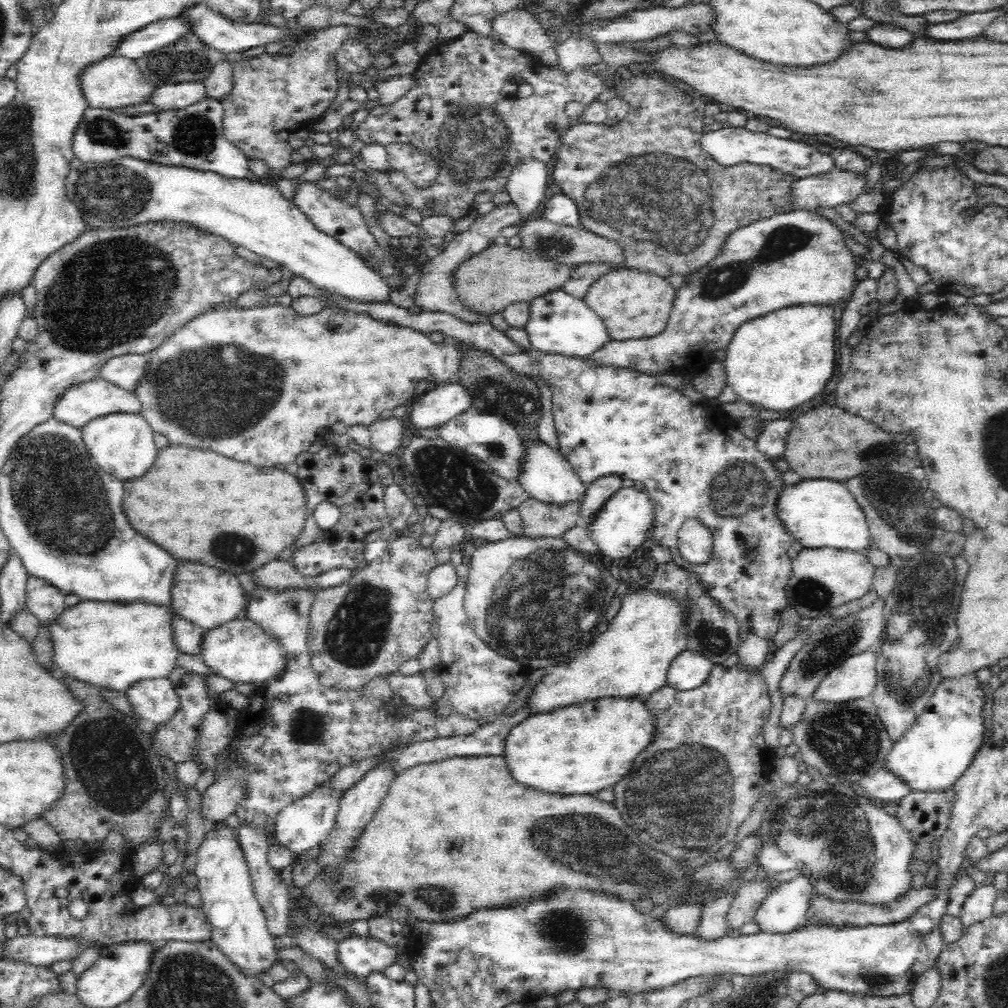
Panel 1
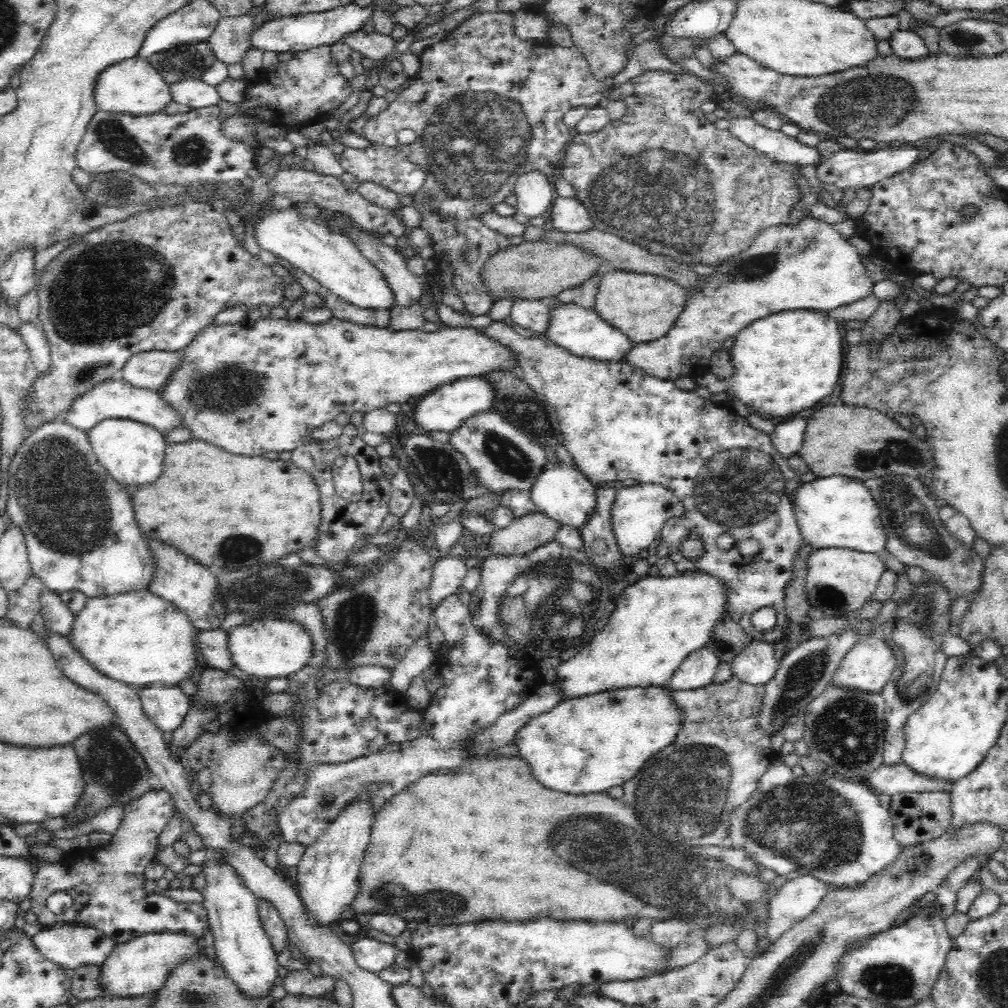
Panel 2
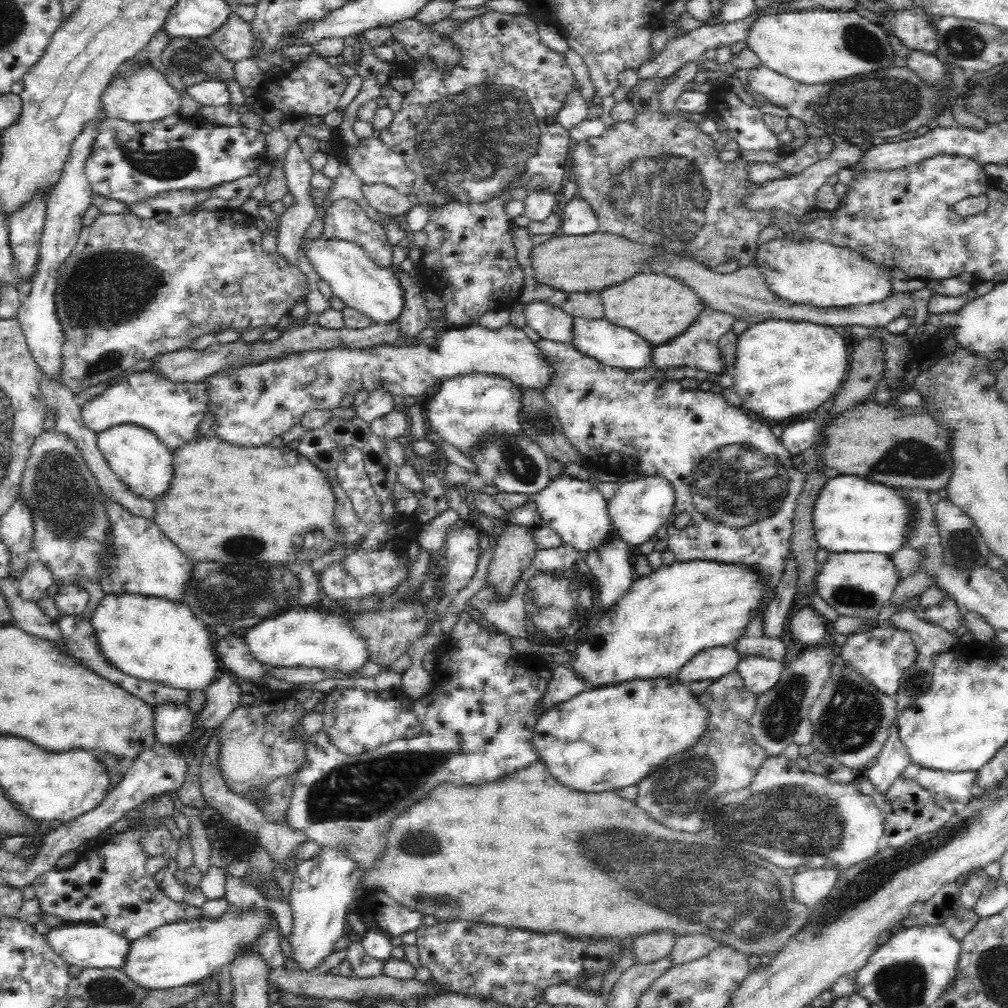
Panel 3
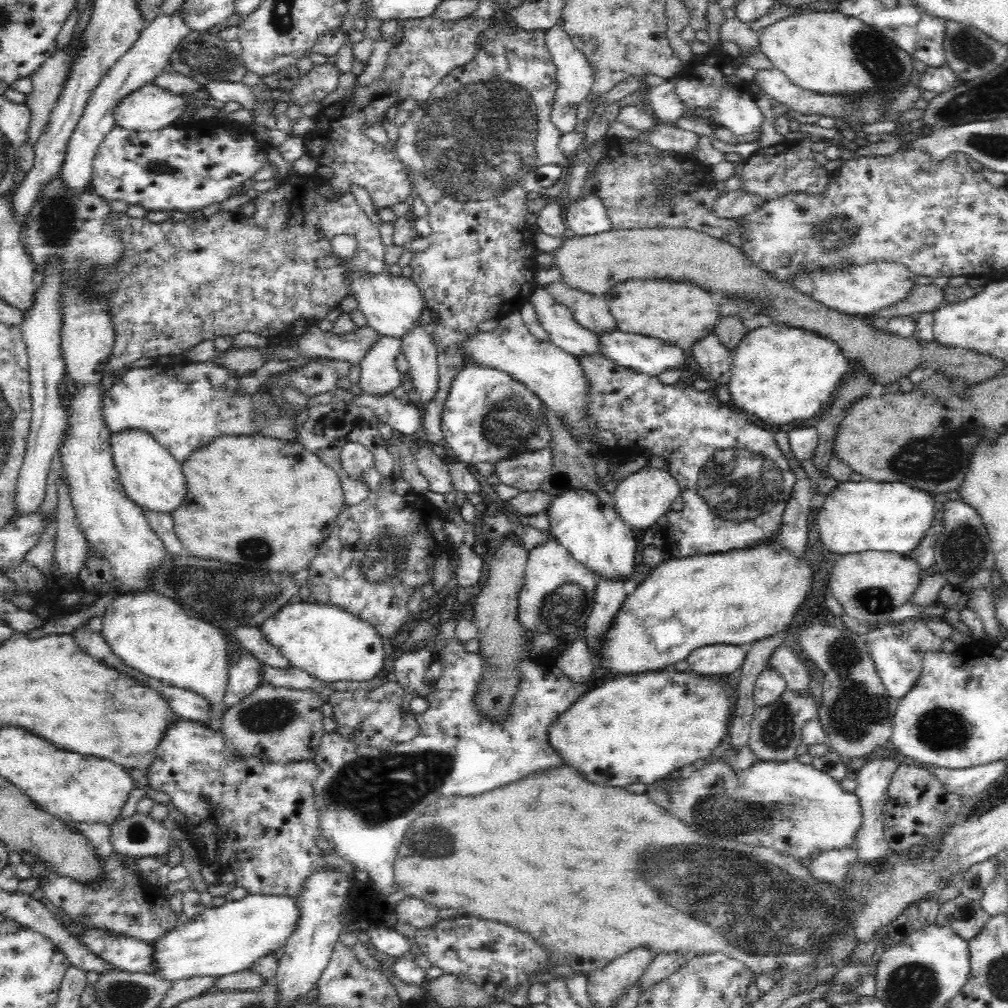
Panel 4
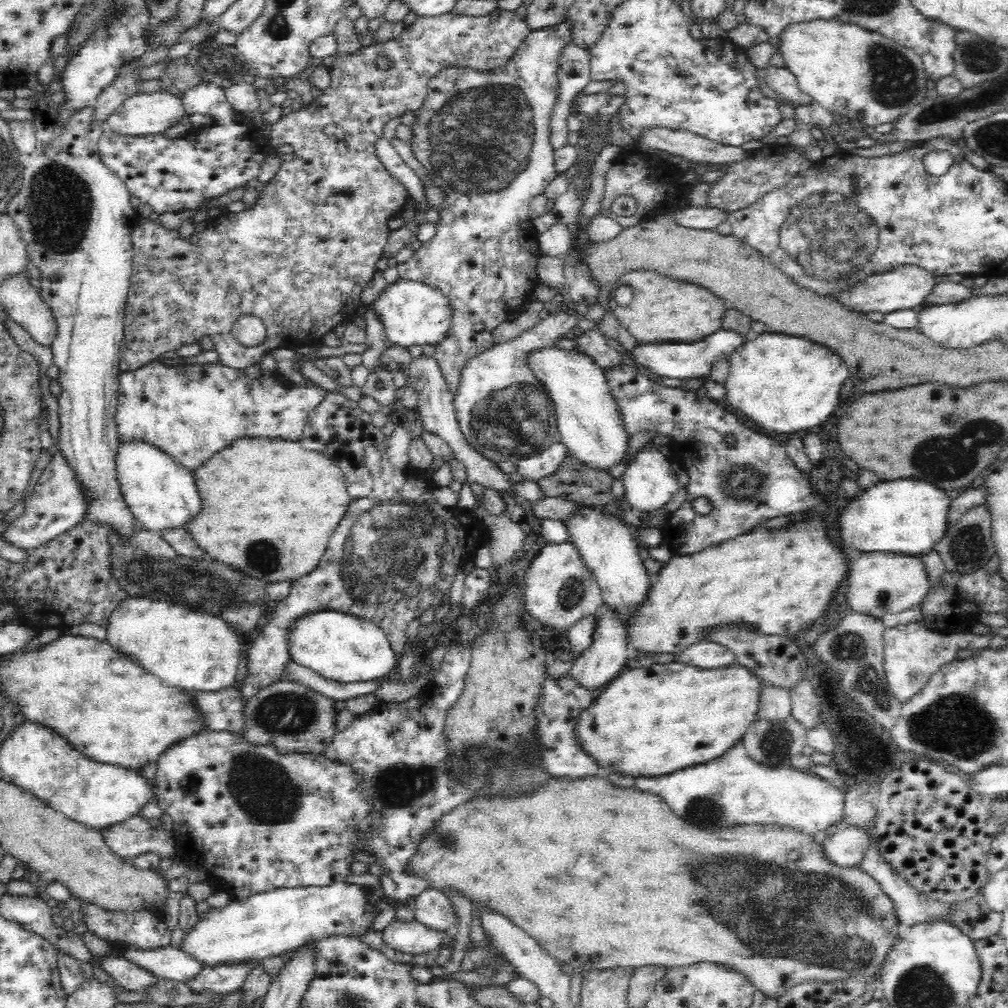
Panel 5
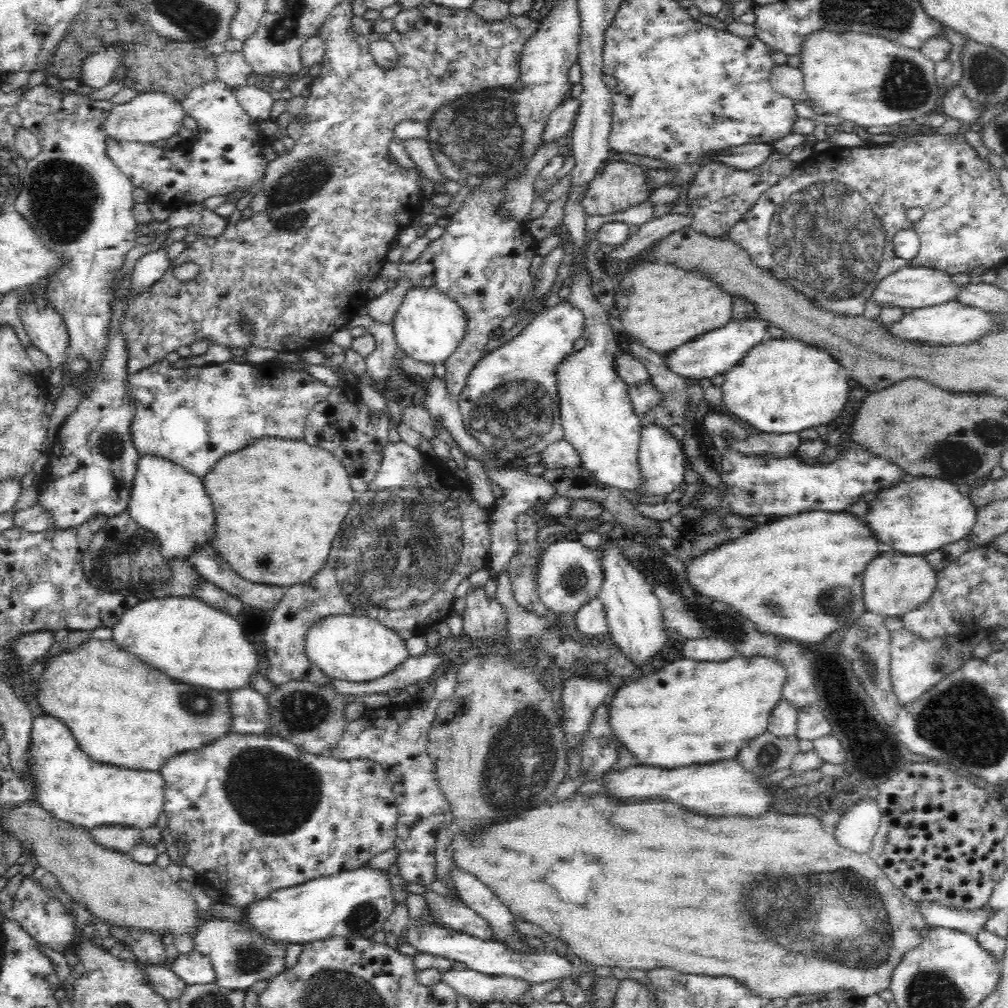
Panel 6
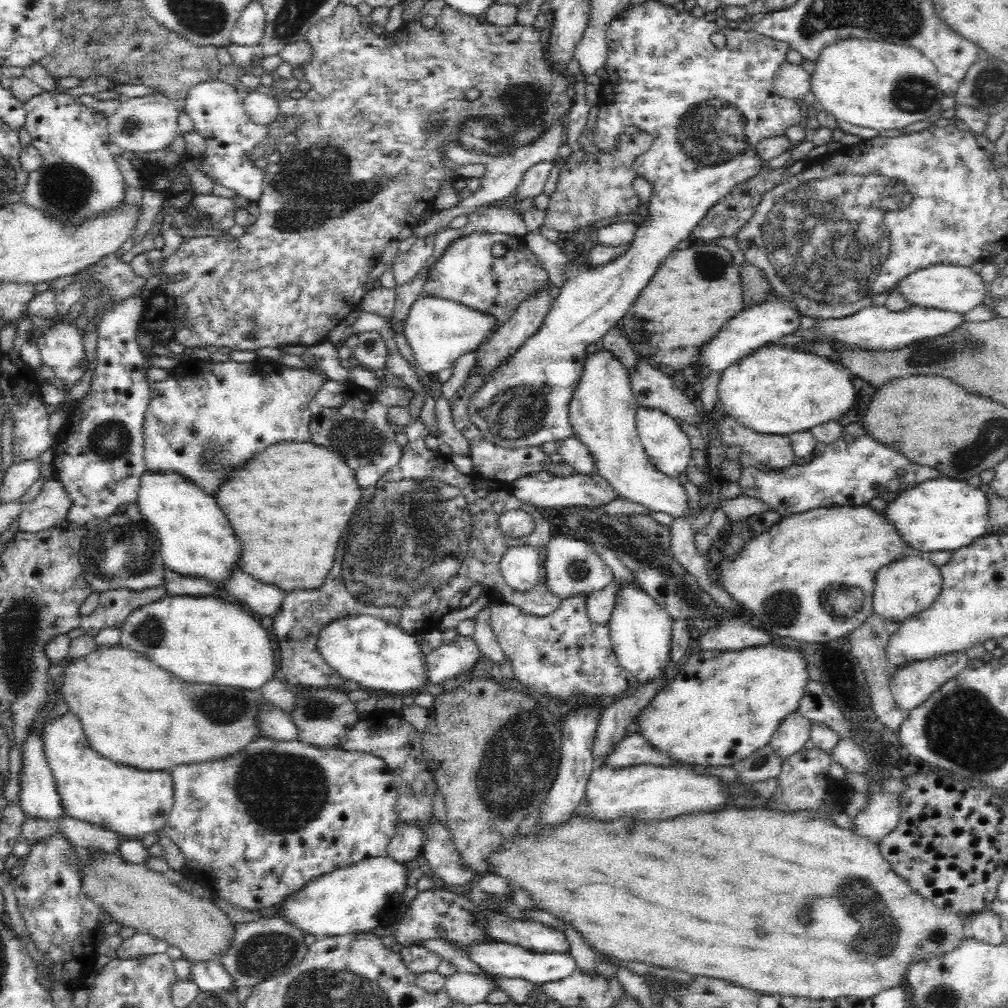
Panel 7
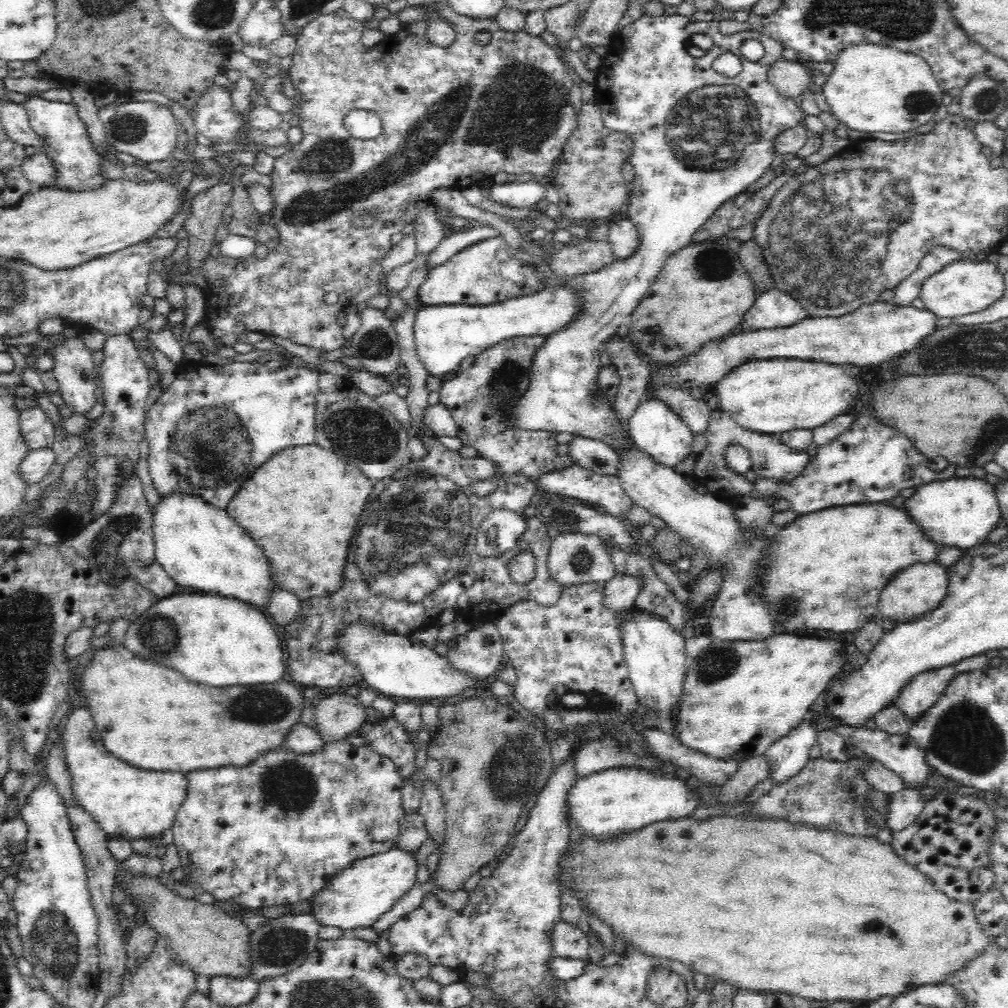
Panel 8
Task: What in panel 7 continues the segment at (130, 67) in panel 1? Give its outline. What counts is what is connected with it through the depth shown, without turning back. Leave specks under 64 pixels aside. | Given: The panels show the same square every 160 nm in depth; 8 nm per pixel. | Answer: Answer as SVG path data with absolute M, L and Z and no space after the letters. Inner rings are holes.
M155 93L131 99L121 99L118 110L107 118L108 138L114 150L124 149L128 152L158 152L166 148L180 134L177 118L180 104L170 100L167 94Z

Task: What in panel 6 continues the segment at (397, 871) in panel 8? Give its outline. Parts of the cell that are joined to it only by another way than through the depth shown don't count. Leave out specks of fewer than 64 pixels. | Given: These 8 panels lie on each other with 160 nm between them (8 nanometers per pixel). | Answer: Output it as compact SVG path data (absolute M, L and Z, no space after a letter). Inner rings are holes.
M370 865L342 871L328 876L318 877L304 884L280 889L268 898L254 902L244 909L243 922L252 923L260 933L268 933L272 939L282 940L289 944L308 944L315 940L338 937L370 937L381 930L388 917L394 912L394 894L392 882L387 870L374 869Z

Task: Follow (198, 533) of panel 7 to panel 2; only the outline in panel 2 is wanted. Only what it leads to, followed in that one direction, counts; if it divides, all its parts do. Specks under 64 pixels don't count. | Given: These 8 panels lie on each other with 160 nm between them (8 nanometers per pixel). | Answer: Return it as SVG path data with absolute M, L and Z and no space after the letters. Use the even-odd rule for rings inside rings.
M108 419L87 432L99 464L118 483L131 487L152 484L160 478L168 443L151 426L122 419Z

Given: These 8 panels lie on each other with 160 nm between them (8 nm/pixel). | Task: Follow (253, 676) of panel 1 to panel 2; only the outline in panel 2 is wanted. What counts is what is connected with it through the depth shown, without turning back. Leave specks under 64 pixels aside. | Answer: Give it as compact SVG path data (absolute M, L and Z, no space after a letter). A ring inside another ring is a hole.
M270 618L254 619L238 625L228 632L230 651L237 668L247 674L267 678L288 678L303 670L312 658L312 635L296 619Z

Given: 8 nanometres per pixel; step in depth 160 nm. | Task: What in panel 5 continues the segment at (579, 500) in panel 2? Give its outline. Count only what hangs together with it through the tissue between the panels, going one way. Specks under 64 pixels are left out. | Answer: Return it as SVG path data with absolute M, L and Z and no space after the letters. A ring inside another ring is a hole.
M582 505L582 510L576 512L576 516L568 522L570 542L574 543L586 565L592 569L594 578L598 581L602 603L607 606L609 612L614 613L620 622L628 629L628 622L634 620L634 614L640 606L644 605L648 593L652 590L652 583L648 580L648 572L644 567L640 548L629 526L610 512L602 512L594 507Z

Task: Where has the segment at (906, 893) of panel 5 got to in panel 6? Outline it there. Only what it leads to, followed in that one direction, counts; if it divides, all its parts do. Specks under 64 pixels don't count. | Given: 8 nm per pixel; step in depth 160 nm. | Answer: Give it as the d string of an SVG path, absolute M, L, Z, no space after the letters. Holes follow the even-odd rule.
M920 902L918 906L930 926L956 930L975 938L980 930L984 929L984 924L999 911L992 905L986 905L976 910L942 906L930 902Z

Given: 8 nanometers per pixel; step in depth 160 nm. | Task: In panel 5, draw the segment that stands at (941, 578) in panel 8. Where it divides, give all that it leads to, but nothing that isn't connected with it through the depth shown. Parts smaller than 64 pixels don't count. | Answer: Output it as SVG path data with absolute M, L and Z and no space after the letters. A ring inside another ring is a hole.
M861 553L852 560L845 605L851 612L882 618L918 606L930 589L926 567L919 557L902 553Z

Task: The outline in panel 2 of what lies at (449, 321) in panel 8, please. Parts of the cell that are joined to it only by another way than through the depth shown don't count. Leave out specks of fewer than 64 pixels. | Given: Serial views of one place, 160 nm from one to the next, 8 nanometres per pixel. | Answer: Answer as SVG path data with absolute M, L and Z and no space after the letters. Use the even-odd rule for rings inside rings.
M292 208L285 210L272 210L265 212L264 216L255 213L246 217L245 221L255 218L254 235L261 249L267 250L274 256L288 261L300 271L316 279L326 290L334 296L341 298L349 305L364 310L390 310L395 305L394 293L390 285L384 279L384 275L377 270L363 255L361 250L352 240L342 233L336 233L331 228L324 226L322 222L302 219L298 217Z

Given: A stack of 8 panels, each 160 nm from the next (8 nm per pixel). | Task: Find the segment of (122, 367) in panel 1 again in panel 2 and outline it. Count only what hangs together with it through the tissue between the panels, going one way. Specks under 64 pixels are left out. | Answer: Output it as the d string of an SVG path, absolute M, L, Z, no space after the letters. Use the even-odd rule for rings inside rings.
M150 351L132 355L124 365L120 378L134 387L162 389L168 378L178 372L184 364L182 353L170 351Z

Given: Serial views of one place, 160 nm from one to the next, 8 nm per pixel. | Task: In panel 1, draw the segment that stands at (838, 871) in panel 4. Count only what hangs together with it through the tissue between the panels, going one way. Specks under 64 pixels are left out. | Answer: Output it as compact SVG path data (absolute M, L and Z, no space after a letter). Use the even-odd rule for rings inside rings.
M800 873L798 877L770 889L753 920L763 933L788 934L803 924L810 910L810 900L815 895L816 889L812 886L810 877Z

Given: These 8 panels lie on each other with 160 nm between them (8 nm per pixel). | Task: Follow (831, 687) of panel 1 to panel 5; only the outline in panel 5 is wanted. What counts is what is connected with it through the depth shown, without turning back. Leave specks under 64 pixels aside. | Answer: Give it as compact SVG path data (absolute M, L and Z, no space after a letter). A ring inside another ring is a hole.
M909 622L899 624L896 627L886 629L884 632L884 664L885 674L892 695L904 704L916 697L924 686L928 685L930 678L940 671L948 662L956 659L956 654L960 650L986 649L990 645L993 631L991 634L978 635L970 632L964 633L939 633L928 630L919 622Z

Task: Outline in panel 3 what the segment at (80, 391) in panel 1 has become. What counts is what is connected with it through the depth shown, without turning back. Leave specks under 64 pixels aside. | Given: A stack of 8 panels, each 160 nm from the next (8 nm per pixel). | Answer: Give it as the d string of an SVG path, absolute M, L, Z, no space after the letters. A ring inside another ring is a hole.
M146 369L128 375L118 384L109 386L81 407L84 424L100 433L120 425L136 425L150 430L168 450L182 448L186 442L200 439L200 422L208 413L211 386L204 382L176 382L160 373L160 369Z

